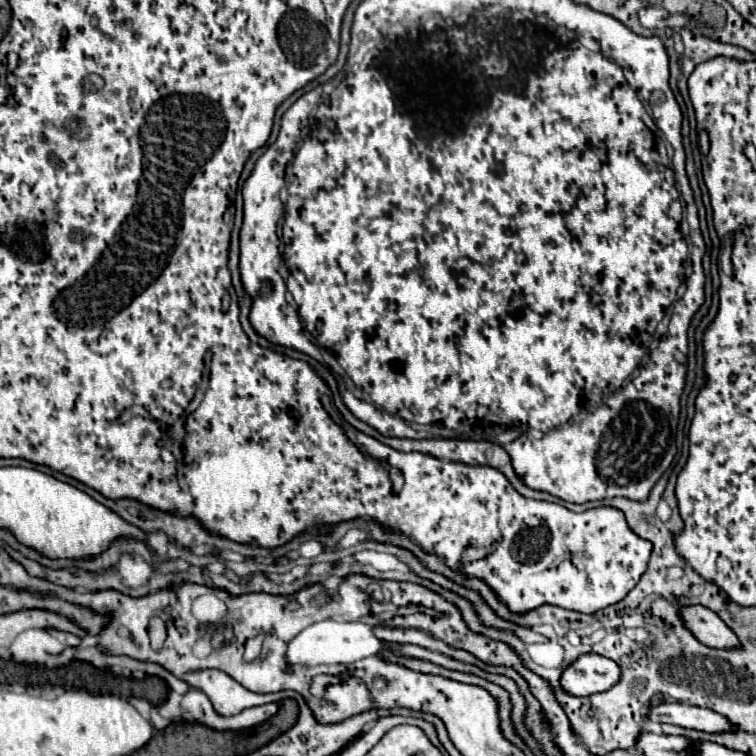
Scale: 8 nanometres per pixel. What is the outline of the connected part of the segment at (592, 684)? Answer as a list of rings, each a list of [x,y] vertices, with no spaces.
[[[582,655],[562,673],[562,687],[570,695],[594,695],[618,683],[620,667],[602,655]]]

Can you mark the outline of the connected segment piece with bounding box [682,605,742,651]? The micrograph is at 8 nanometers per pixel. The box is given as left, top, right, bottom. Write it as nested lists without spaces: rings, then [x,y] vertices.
[[[702,605],[684,607],[682,619],[684,619],[686,627],[696,635],[696,639],[708,647],[728,649],[728,651],[734,647],[742,647],[738,643],[738,637],[734,635],[734,631],[730,631],[730,627],[714,611],[706,609]]]

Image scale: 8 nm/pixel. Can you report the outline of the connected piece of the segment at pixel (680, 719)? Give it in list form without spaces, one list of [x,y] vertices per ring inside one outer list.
[[[662,703],[650,711],[650,719],[656,723],[672,723],[686,729],[698,729],[706,733],[726,733],[736,731],[734,723],[730,723],[724,715],[716,711],[684,705],[684,703]]]

